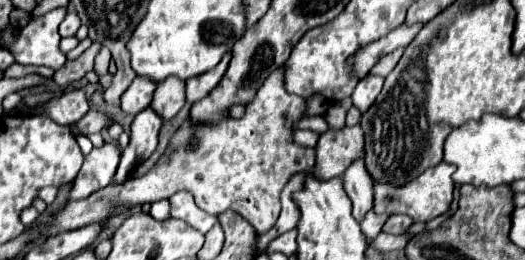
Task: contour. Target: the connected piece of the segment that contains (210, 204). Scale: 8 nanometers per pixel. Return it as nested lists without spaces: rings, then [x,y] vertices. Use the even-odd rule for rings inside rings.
[[[281,68],[275,70],[267,78],[267,82],[257,90],[255,100],[249,102],[245,108],[247,108],[247,112],[241,120],[227,118],[227,120],[223,120],[215,126],[195,126],[191,122],[185,122],[173,134],[165,154],[159,158],[159,162],[145,176],[129,178],[125,182],[111,182],[109,186],[97,190],[97,194],[91,194],[85,200],[65,204],[55,214],[55,220],[49,224],[45,234],[53,236],[53,234],[59,234],[59,232],[67,232],[67,230],[75,230],[75,228],[93,224],[97,220],[109,218],[115,208],[155,202],[155,200],[161,200],[161,198],[167,198],[171,194],[175,194],[177,190],[189,190],[195,196],[197,206],[203,208],[211,216],[219,216],[225,210],[235,210],[245,220],[249,220],[249,224],[257,230],[257,234],[269,232],[279,218],[279,210],[281,210],[279,194],[281,194],[285,182],[295,172],[301,172],[301,170],[311,172],[311,168],[315,164],[315,150],[297,146],[291,138],[291,126],[293,126],[293,122],[297,122],[303,116],[305,100],[297,98],[297,94],[289,94],[285,90],[285,78],[281,78]]]

